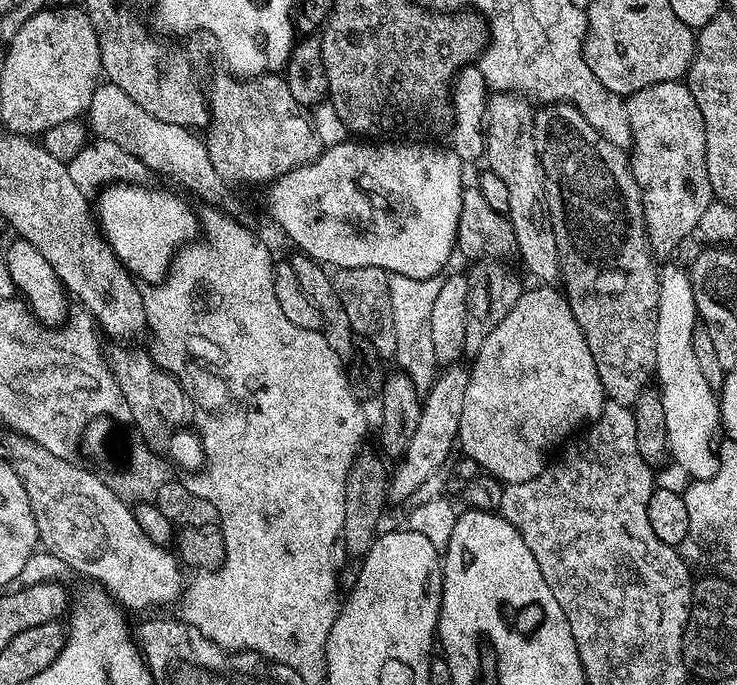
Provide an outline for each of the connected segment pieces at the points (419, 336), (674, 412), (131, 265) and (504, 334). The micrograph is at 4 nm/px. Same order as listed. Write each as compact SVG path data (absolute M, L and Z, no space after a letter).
M391 274L390 306L394 314L394 338L396 339L395 363L399 371L406 373L420 394L426 394L432 389L432 383L438 375L438 365L434 358L434 346L430 339L430 313L434 301L442 291L443 275L430 278L406 278L402 274Z
M668 264L659 269L660 273L660 301L658 302L658 326L656 327L656 370L655 379L658 381L662 406L666 410L666 434L668 435L668 451L671 459L678 466L686 470L692 480L709 480L718 474L720 457L717 449L712 448L712 439L720 428L720 406L718 396L706 382L701 368L694 355L694 342L692 335L698 326L698 313L694 302L692 278L687 271L684 272L676 264Z
M120 182L103 189L99 193L98 224L124 267L151 286L164 279L174 253L193 235L195 228L197 231L198 216L196 220L178 197L144 187L148 186Z
M552 286L532 287L536 288L521 294L514 310L510 310L510 314L494 326L490 338L482 342L476 362L480 364L470 368L473 377L480 376L480 388L468 387L466 402L462 402L459 447L464 447L463 455L473 459L480 470L496 477L503 485L538 478L550 463L548 451L559 449L575 428L595 424L606 403L606 393L594 366L594 354L590 354L590 346L586 346L586 338L570 310L567 295Z

